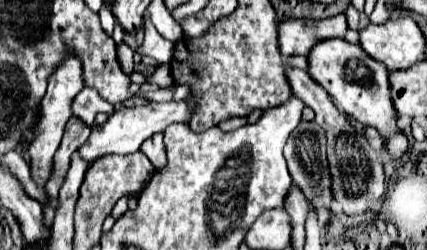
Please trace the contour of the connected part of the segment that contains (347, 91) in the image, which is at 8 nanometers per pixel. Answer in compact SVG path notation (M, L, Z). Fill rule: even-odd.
M332 37L316 43L312 51L308 53L308 73L310 77L322 85L334 105L342 111L346 111L352 119L372 125L380 131L384 137L384 143L388 145L388 153L392 157L402 157L408 151L408 139L402 135L402 131L396 127L396 115L394 115L394 105L390 101L390 85L388 85L388 71L382 63L370 59L366 53L362 53L360 45L352 45L346 39ZM356 67L366 67L366 75L358 77Z

